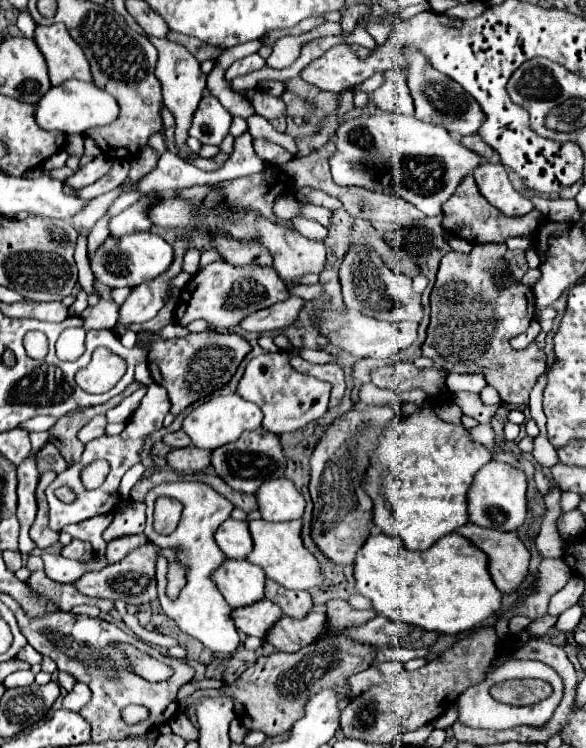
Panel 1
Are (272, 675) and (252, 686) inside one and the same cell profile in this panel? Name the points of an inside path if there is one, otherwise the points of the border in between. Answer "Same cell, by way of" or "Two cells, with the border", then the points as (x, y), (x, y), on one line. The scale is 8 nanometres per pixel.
Same cell, by way of (264, 691)

